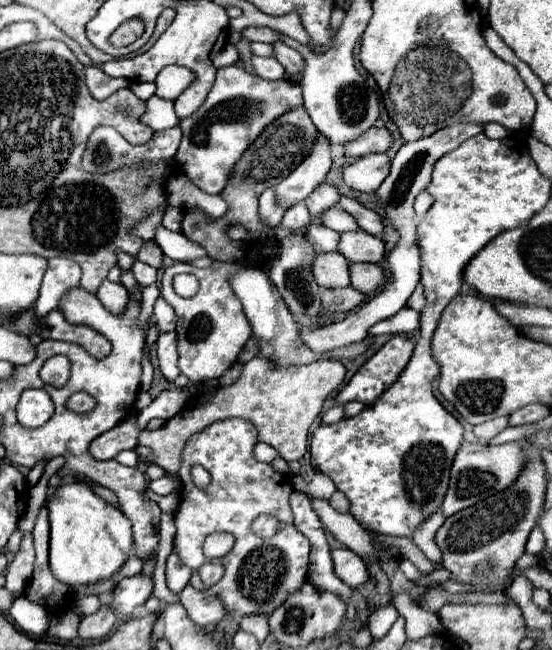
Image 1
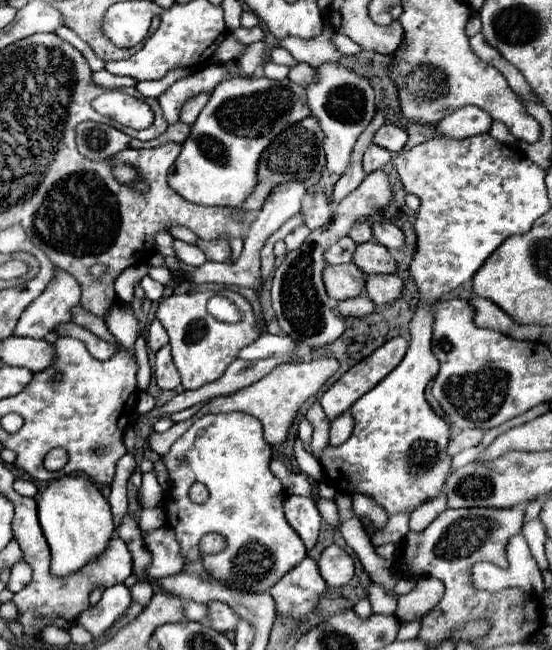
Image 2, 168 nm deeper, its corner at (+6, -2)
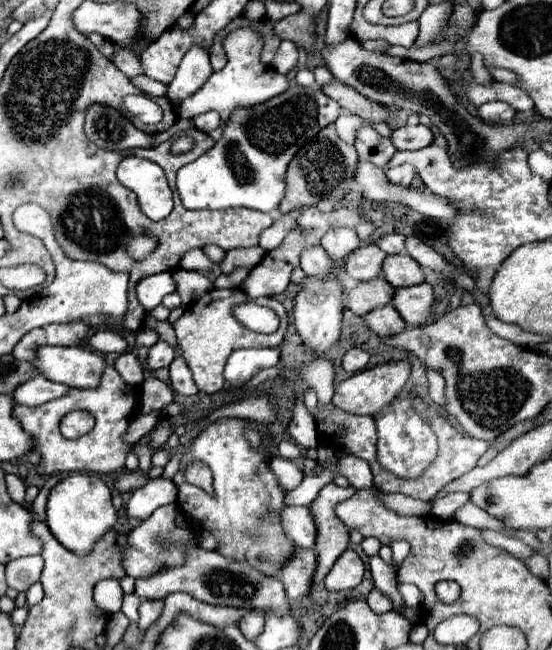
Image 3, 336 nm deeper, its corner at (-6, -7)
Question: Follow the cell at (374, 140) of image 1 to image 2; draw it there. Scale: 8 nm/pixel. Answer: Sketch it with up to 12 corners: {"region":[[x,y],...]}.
{"region":[[382,124],[374,142],[400,152],[406,142],[406,130],[394,124]]}

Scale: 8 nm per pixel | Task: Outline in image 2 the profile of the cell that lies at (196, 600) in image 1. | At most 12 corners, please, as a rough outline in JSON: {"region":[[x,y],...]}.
{"region":[[210,602],[212,628],[230,632],[240,616],[224,602]]}

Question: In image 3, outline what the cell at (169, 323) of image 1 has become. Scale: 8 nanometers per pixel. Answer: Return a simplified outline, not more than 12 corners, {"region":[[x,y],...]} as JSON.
{"region":[[160,339],[148,351],[150,369],[168,367],[176,349]]}

